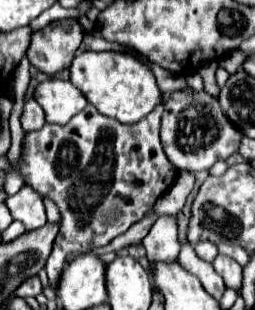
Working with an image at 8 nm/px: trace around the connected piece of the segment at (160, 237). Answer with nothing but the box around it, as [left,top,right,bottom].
[141,216,179,268]

